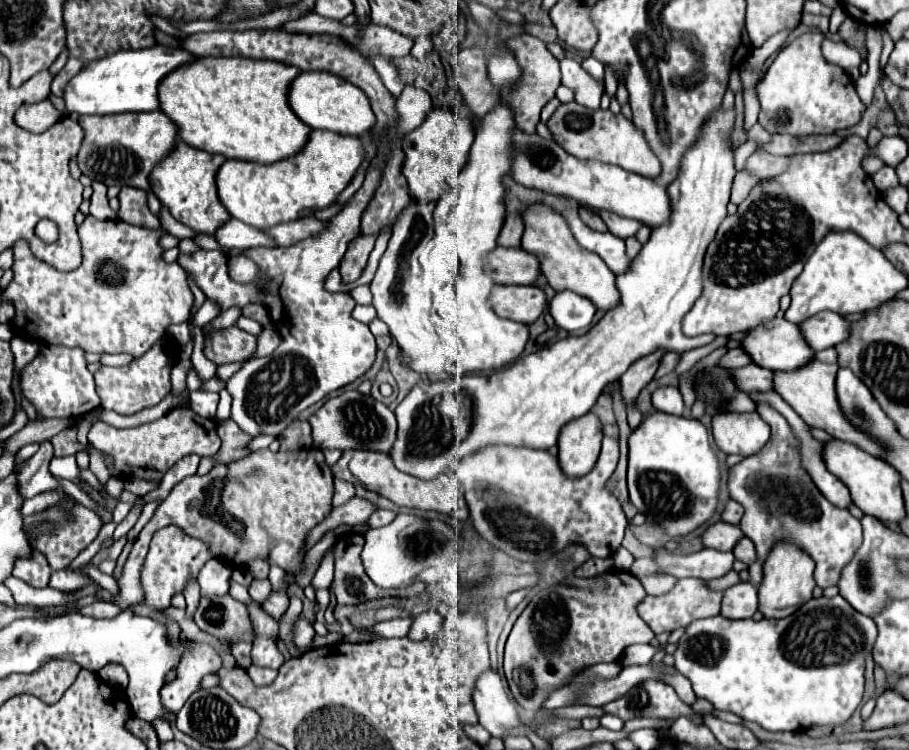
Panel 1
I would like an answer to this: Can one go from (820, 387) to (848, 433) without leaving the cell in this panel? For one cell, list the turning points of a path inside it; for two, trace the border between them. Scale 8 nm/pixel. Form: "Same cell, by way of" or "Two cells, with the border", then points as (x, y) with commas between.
Same cell, by way of (824, 411)

